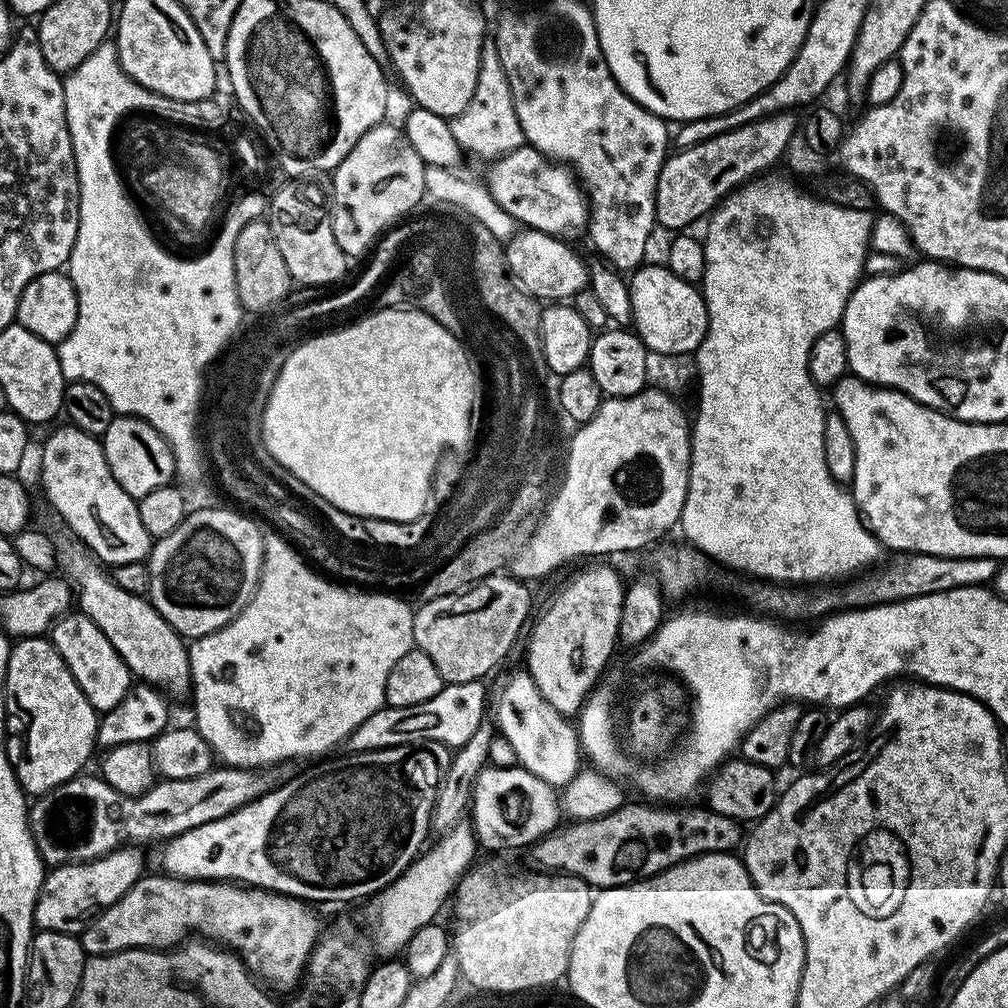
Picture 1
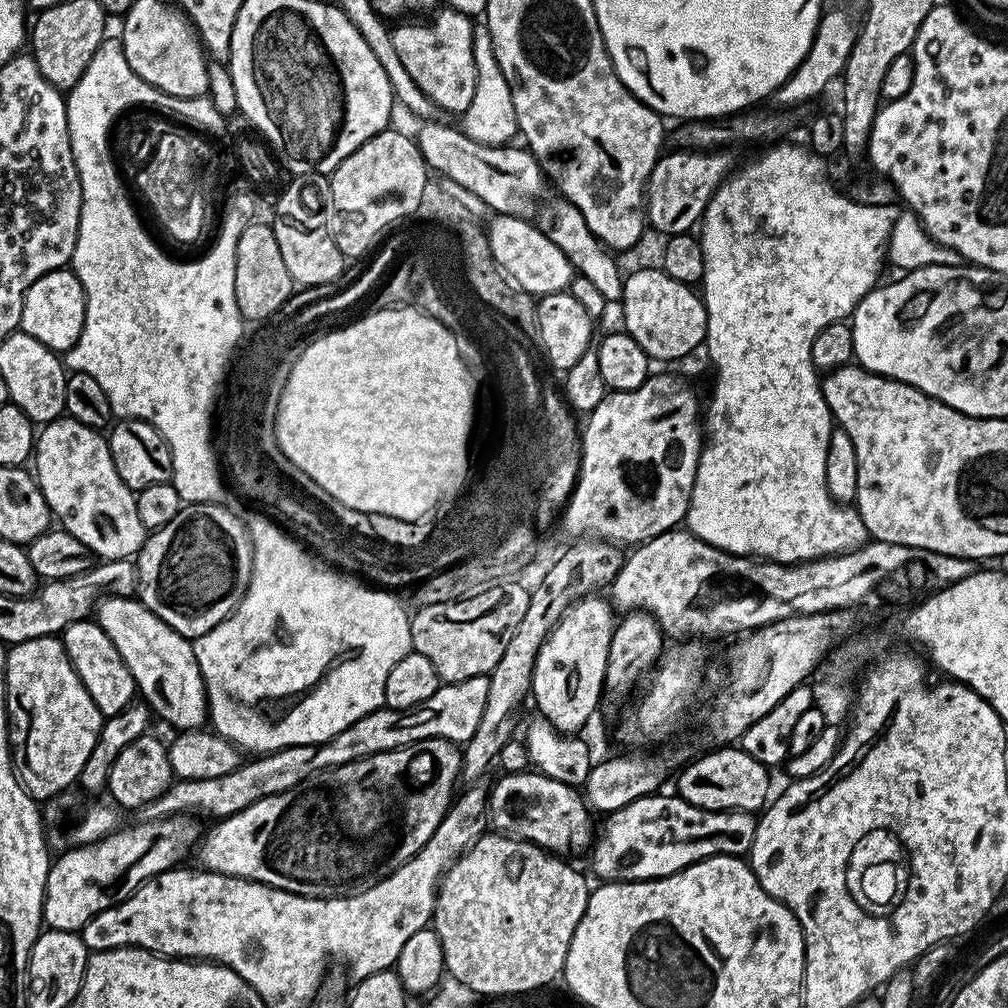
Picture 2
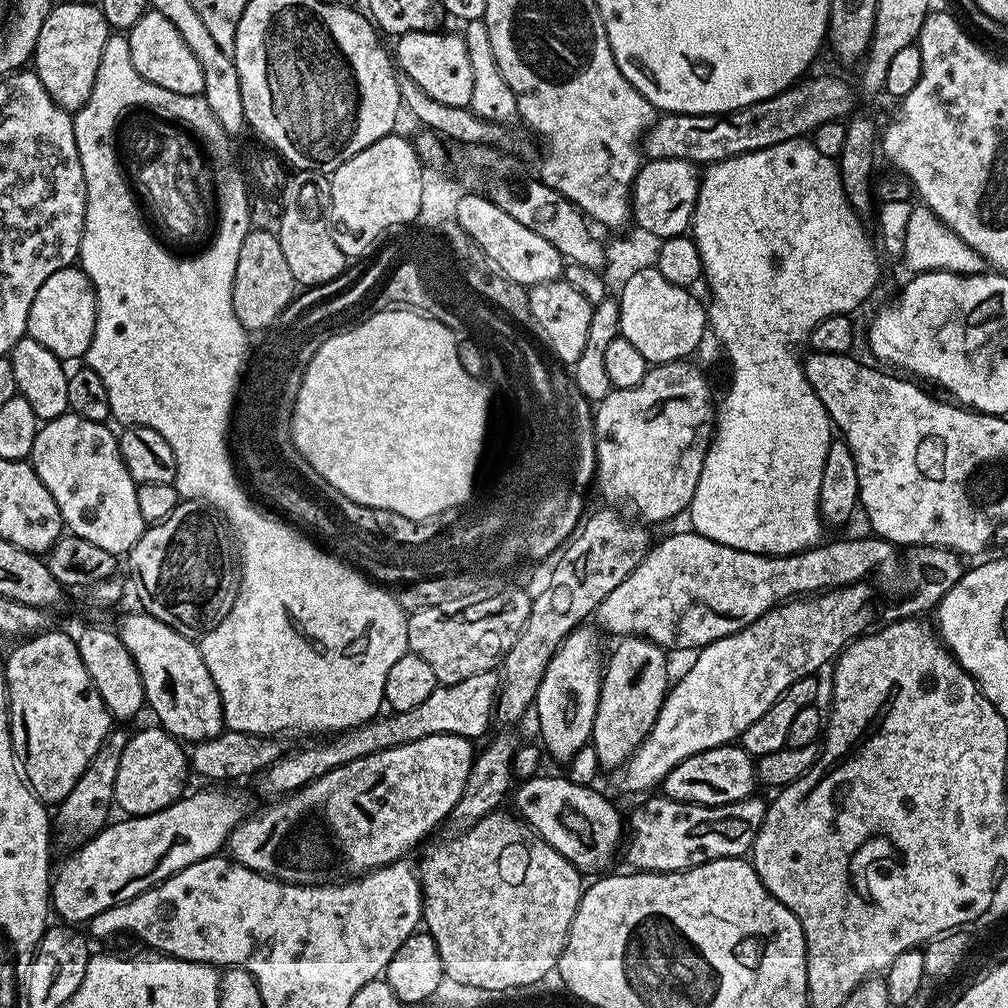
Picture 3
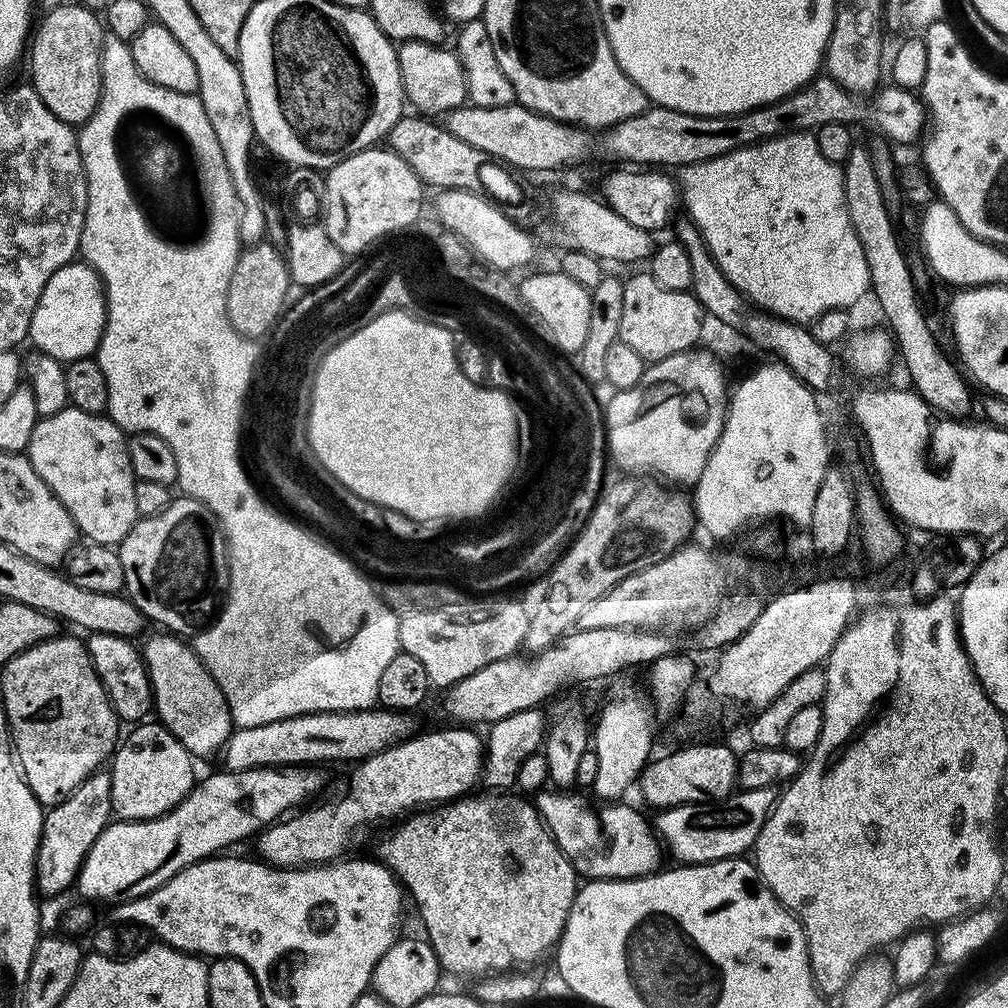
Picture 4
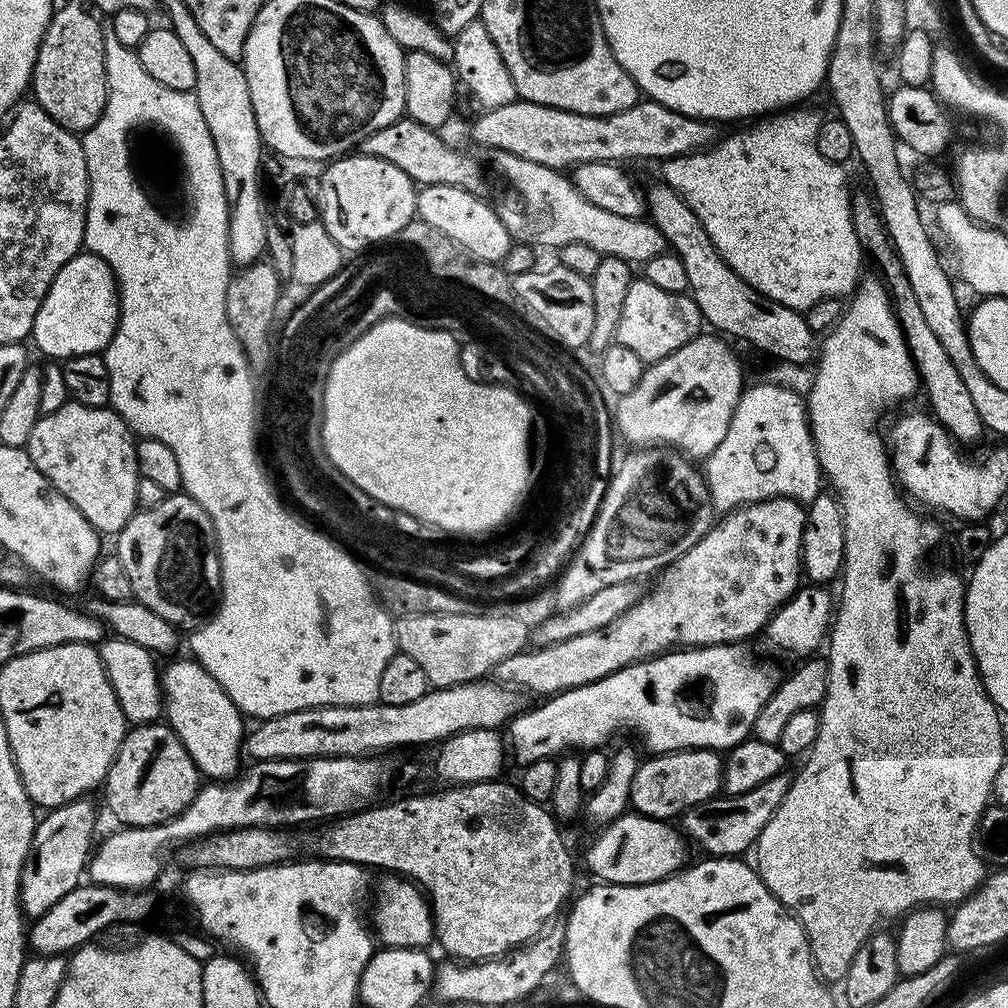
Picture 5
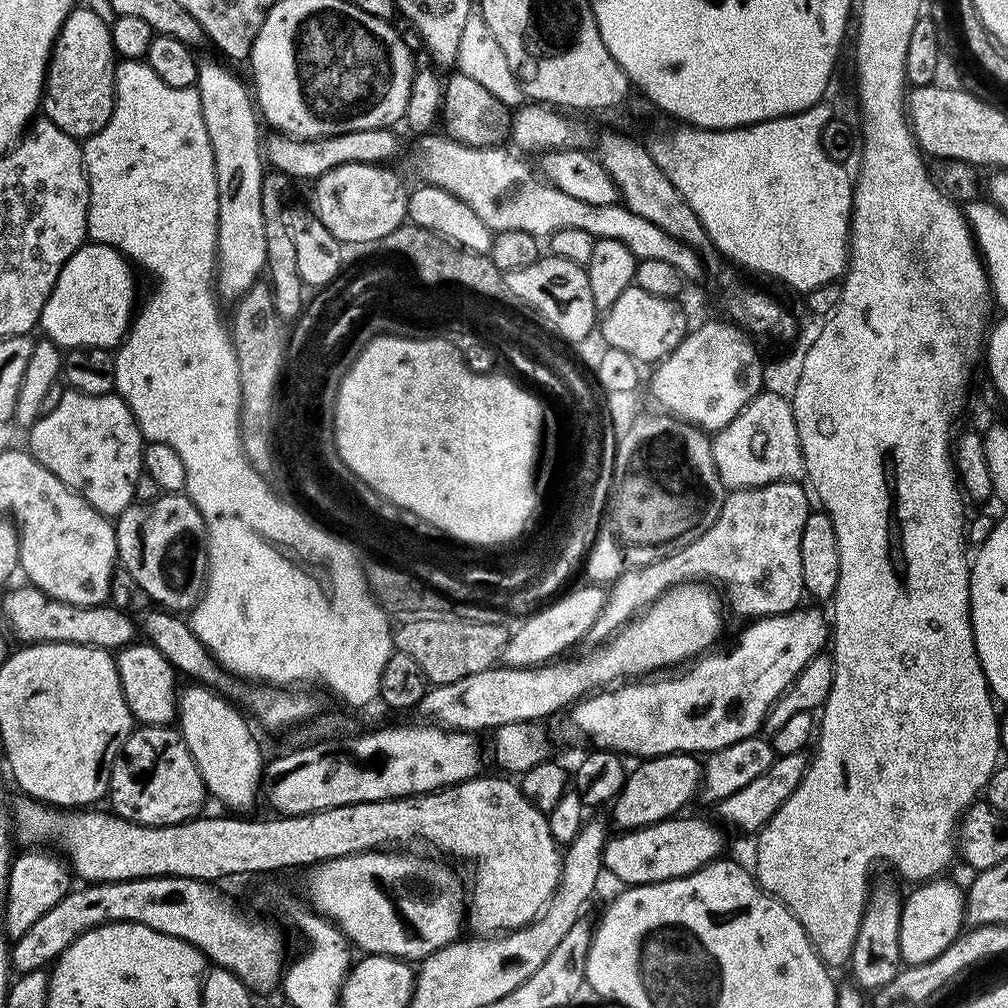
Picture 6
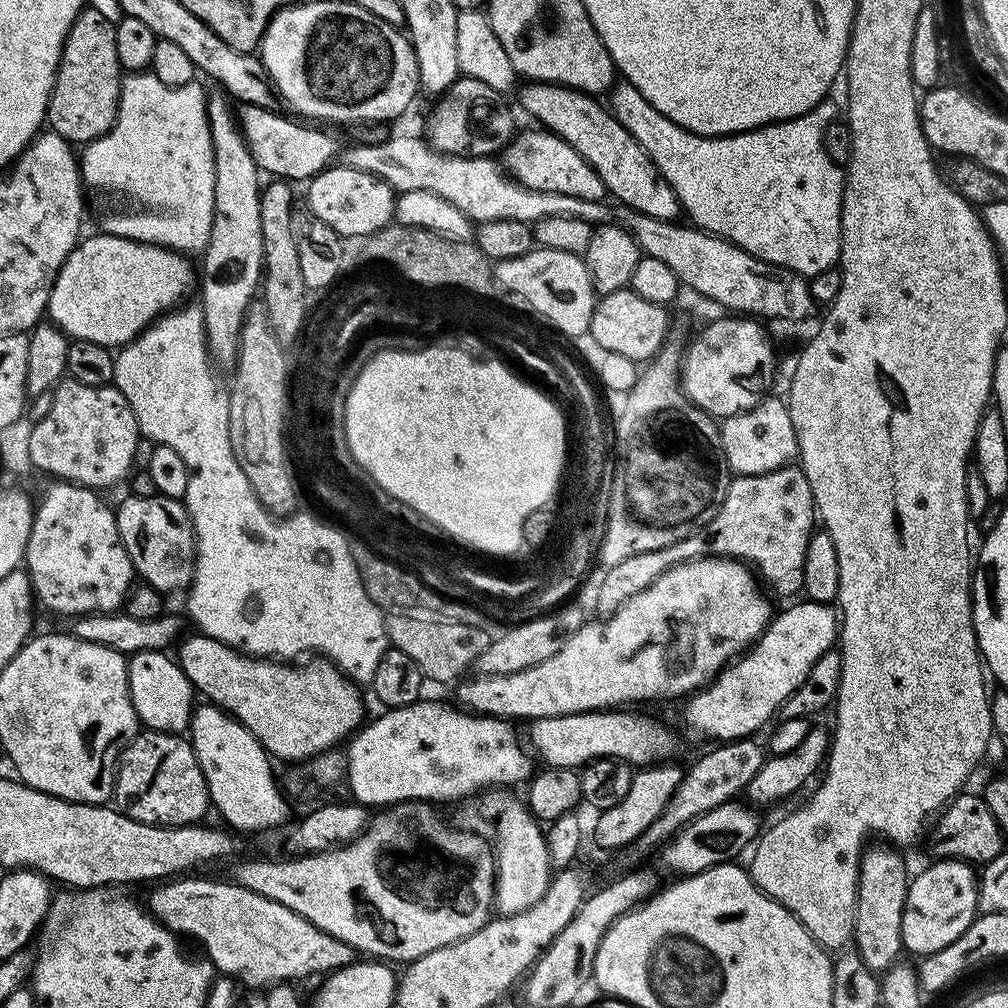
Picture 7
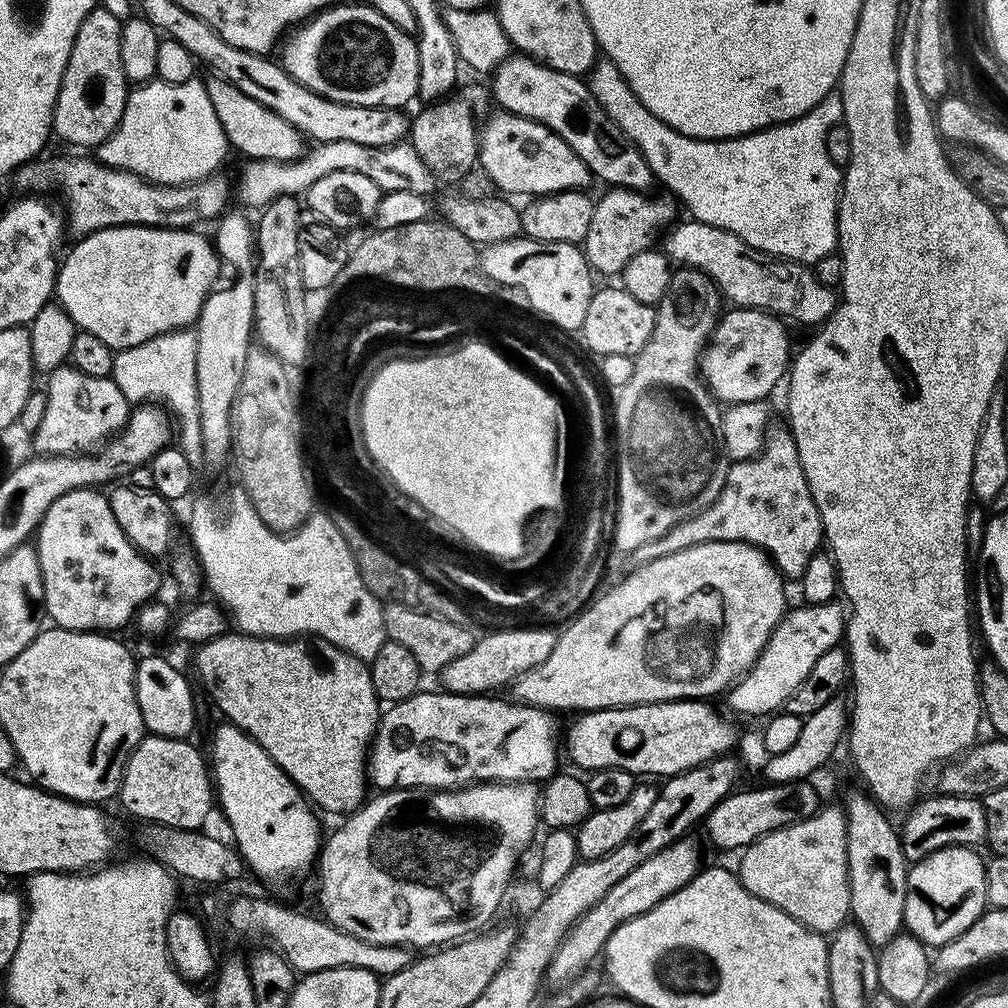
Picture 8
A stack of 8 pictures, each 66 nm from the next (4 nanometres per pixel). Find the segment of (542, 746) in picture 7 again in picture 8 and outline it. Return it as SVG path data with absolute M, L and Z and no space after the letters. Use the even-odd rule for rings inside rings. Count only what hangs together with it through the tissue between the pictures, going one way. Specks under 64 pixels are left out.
M667 700L661 704L630 704L627 708L599 708L597 712L585 712L577 715L572 725L566 728L566 756L573 760L580 768L588 768L589 773L597 772L603 768L621 768L630 770L637 778L652 778L648 776L660 776L667 778L677 776L680 772L690 770L694 766L702 766L706 762L715 760L717 756L723 756L733 751L736 744L736 728L716 708L711 708L711 703L699 700Z

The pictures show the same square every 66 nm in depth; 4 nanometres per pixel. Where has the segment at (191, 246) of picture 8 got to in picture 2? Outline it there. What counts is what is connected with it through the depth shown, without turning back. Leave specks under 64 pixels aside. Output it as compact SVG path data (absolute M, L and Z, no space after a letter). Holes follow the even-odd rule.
M65 266L42 274L42 278L38 278L38 282L26 290L19 331L30 334L30 338L38 338L38 342L57 354L67 354L74 342L78 342L85 318L86 294L82 290L82 282L78 282L71 267Z

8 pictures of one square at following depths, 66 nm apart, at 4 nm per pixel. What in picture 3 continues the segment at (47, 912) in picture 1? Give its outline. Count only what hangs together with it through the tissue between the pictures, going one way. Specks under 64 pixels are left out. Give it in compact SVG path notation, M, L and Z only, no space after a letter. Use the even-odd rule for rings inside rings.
M208 786L205 792L192 792L189 791L187 794L180 797L170 806L166 806L162 810L158 810L154 814L146 814L145 816L128 816L127 818L120 818L120 820L115 824L115 822L109 823L104 827L100 833L96 836L91 837L84 841L83 844L79 845L76 853L61 866L60 869L55 869L54 875L50 880L50 908L53 913L56 912L61 921L69 926L80 926L89 920L93 920L98 914L102 914L102 910L110 910L110 906L118 906L119 904L124 904L130 898L134 898L138 894L142 894L146 890L150 890L156 884L161 884L166 878L170 878L175 872L181 872L186 870L186 866L194 866L194 862L202 862L206 858L217 855L227 845L228 835L235 830L246 819L246 811L244 812L244 800L240 796L223 796L219 792L219 787Z

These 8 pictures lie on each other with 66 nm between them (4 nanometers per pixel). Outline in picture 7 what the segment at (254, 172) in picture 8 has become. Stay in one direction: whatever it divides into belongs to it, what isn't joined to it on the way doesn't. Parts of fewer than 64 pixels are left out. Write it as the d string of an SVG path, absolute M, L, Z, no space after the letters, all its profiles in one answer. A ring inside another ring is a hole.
M423 135L391 136L356 144L353 148L345 147L342 152L343 167L374 174L374 178L386 182L397 194L430 190L430 194L438 194L438 198L446 198L446 202L458 206L458 210L465 212L473 222L514 219L532 226L547 216L577 216L589 222L609 219L607 203L570 198L557 192L530 190L507 175L505 169L488 156L449 156L432 147Z

